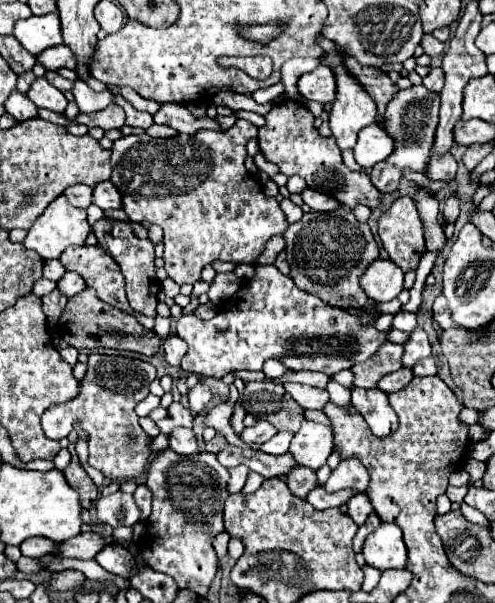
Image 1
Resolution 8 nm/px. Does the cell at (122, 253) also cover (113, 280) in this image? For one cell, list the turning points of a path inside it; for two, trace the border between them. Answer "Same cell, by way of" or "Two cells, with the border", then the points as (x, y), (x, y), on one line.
Two cells, with the border (98, 244), (103, 251), (106, 251), (113, 257), (115, 263), (120, 267), (125, 280), (126, 298), (131, 309), (136, 311), (136, 314), (155, 318)

